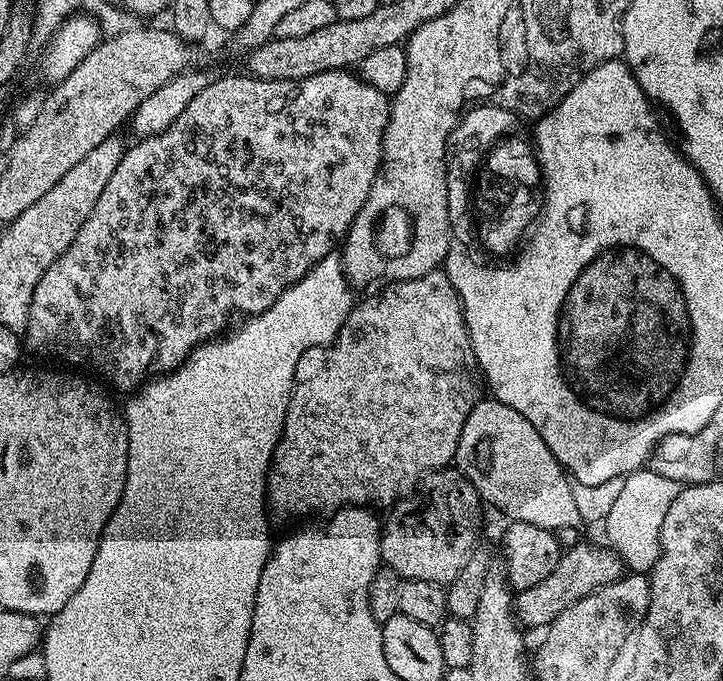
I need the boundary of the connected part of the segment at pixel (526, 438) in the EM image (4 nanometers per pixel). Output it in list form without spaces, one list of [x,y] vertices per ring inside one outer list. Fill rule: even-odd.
[[[484,398],[474,406],[470,418],[466,418],[466,426],[462,426],[462,438],[454,464],[472,483],[481,501],[505,512],[509,521],[521,520],[534,526],[559,530],[564,528],[564,520],[572,520],[573,481],[554,458],[550,446],[542,442],[542,434],[538,434],[538,430],[534,430],[534,426],[530,426],[530,422],[526,422],[518,410],[506,406],[501,400]]]

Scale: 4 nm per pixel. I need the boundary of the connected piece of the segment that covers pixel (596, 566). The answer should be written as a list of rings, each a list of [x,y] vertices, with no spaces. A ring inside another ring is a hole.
[[[581,542],[567,549],[561,555],[558,566],[554,566],[553,572],[547,578],[542,578],[538,586],[530,586],[530,590],[515,593],[514,611],[517,621],[525,629],[547,629],[554,622],[554,618],[558,618],[558,614],[566,610],[566,606],[574,606],[574,602],[594,594],[602,586],[613,584],[625,575],[626,569],[620,555],[603,543],[600,544]]]

